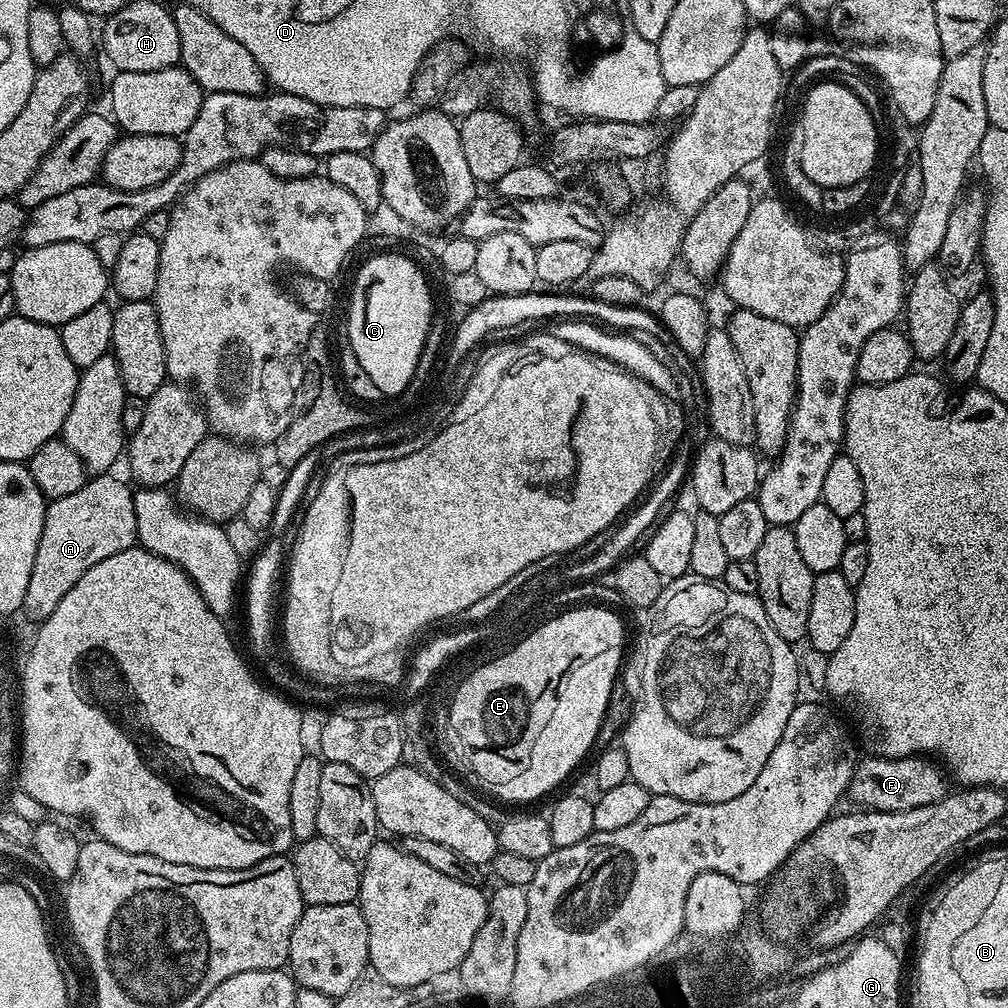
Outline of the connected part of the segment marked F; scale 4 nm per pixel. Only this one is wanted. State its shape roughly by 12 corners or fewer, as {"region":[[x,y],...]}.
{"region":[[920,754],[857,759],[853,805],[873,812],[930,806],[950,791]]}

